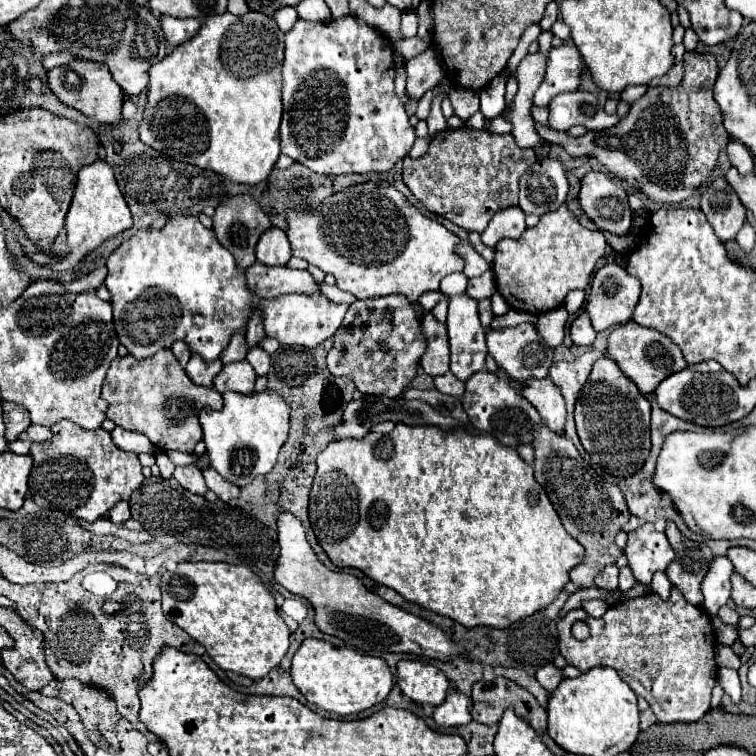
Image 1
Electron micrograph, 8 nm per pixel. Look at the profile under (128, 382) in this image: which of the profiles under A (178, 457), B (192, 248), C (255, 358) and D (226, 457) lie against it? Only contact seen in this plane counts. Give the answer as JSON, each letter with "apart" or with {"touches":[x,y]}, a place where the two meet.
{"A":{"touches":[179,450]},"B":{"touches":[149,355]},"C":"apart","D":{"touches":[212,409]}}

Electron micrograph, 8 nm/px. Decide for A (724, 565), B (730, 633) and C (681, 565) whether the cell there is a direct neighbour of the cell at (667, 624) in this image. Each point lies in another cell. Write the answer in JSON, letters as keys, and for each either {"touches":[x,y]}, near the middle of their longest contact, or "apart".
{"A":{"touches":[706,612]},"B":{"touches":[716,638]},"C":{"touches":[685,597]}}

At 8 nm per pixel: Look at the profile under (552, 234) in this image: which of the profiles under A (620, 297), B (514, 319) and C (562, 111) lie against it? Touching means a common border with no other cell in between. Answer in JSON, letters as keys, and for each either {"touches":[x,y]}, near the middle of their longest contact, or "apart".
{"A":{"touches":[593,275]},"B":{"touches":[523,311]},"C":"apart"}

